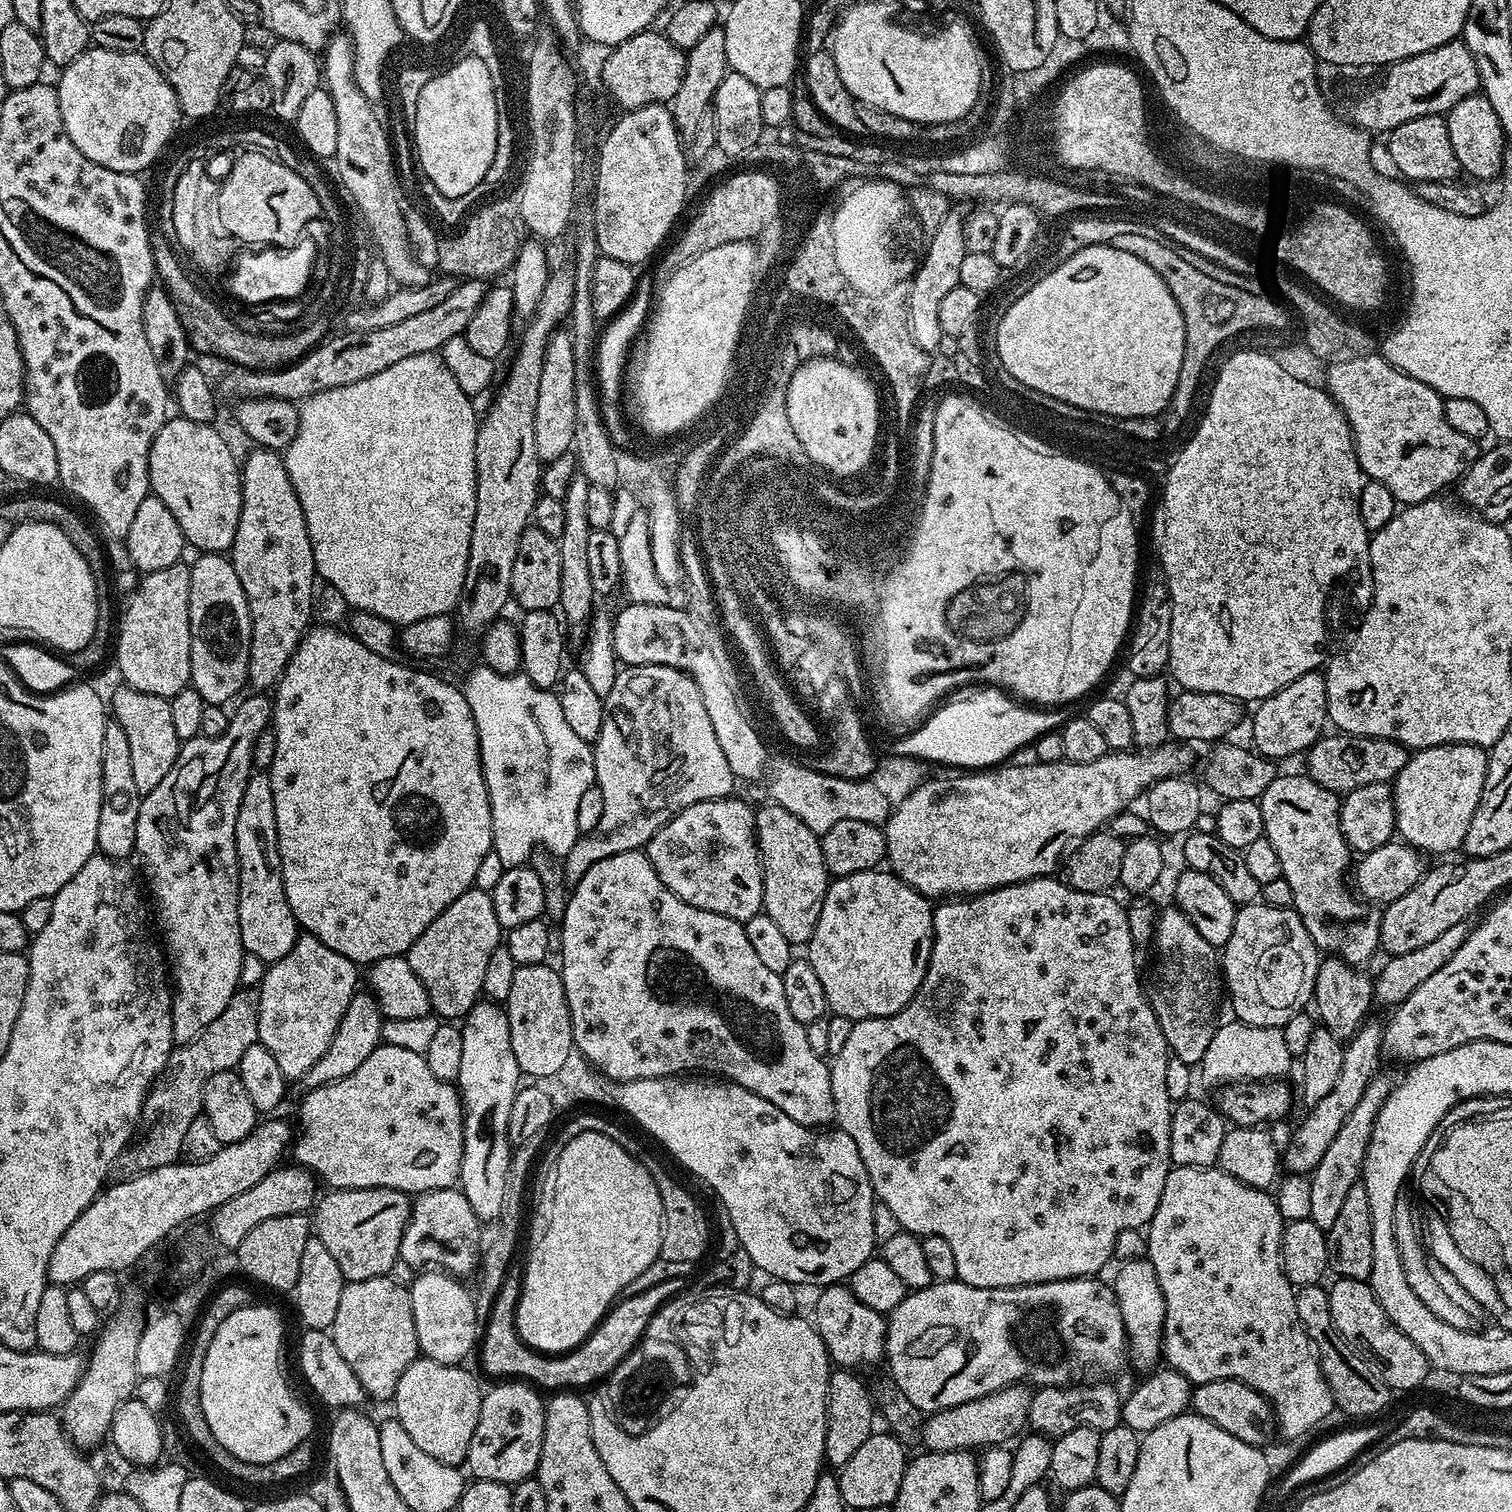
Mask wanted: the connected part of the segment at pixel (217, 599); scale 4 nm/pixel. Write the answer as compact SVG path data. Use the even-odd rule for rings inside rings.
M205 552L197 557L190 564L192 595L197 601L204 600L204 644L208 647L208 657L204 660L204 668L193 667L190 684L200 693L205 705L227 705L228 699L236 695L239 697L248 684L252 611L240 581L239 571L232 567L231 559L227 555Z

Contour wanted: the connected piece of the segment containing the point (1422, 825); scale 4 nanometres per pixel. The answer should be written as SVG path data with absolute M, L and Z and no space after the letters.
M1439 744L1436 748L1419 749L1394 781L1395 831L1420 850L1459 849L1482 798L1487 769L1488 752L1479 744Z

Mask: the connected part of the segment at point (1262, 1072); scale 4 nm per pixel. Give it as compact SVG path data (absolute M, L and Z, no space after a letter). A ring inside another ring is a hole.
M1230 1020L1230 1023L1213 1031L1210 1044L1200 1063L1200 1070L1208 1080L1232 1080L1247 1078L1250 1080L1266 1080L1278 1076L1290 1068L1290 1050L1284 1031L1279 1025L1256 1027L1253 1024L1241 1024Z

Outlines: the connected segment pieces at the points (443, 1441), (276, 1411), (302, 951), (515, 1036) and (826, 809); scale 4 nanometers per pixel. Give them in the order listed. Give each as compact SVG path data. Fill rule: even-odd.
M417 1358L402 1374L396 1387L395 1419L426 1454L447 1464L463 1465L478 1426L484 1392L480 1380L459 1364L439 1364L437 1360Z
M247 1306L242 1309L234 1310L232 1314L220 1326L220 1332L214 1335L212 1347L208 1350L205 1358L204 1387L203 1387L203 1406L206 1420L213 1428L215 1438L230 1452L235 1452L236 1456L242 1460L251 1461L271 1461L282 1458L284 1454L289 1454L293 1445L299 1444L301 1439L307 1437L308 1433L308 1408L300 1404L298 1397L292 1393L290 1385L284 1381L284 1368L280 1365L280 1351L284 1348L284 1320L276 1316L272 1308L254 1308Z
M315 934L297 935L296 945L282 958L271 961L267 965L263 980L258 985L258 1010L263 1015L263 1033L259 1043L270 1049L282 1074L289 1080L299 1081L326 1054L338 1026L342 1022L342 1014L346 1014L346 1006L358 991L356 972L358 965L350 958L338 954L326 946Z
M545 962L517 966L514 970L514 982L510 982L506 997L514 1056L518 1058L518 1066L525 1077L555 1077L566 1058L574 1052L572 1010L564 989L564 978L550 965L551 963Z
M820 773L814 784L806 786L781 786L778 782L774 786L773 801L788 808L804 825L810 826L816 835L824 835L835 823L852 820L870 822L877 826L887 823L891 815L892 804L876 784L870 779L844 779L830 774Z

